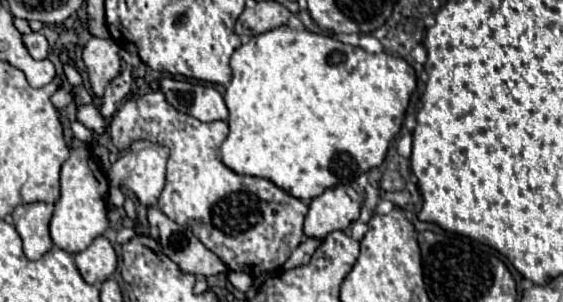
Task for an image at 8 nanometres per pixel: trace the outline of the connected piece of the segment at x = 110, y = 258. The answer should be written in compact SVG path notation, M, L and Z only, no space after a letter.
M101 236L95 238L87 250L75 256L75 264L87 284L101 286L105 280L113 276L117 268L117 254L111 242L105 236Z

